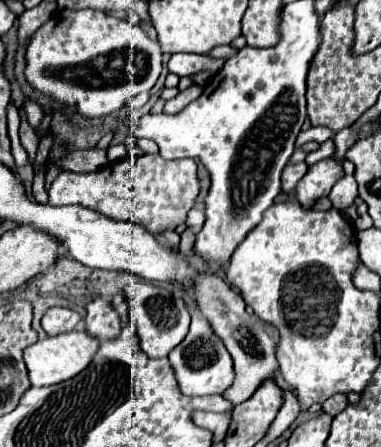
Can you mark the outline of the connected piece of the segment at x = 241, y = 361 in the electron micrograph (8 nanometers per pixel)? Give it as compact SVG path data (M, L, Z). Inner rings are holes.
M188 227L181 235L179 249L185 251L185 255L189 255L189 259L193 259L193 267L197 267L197 275L201 275L201 283L197 283L197 303L199 303L203 315L209 319L213 331L217 331L219 339L223 339L227 351L233 357L235 381L233 381L233 387L229 391L225 391L223 397L229 399L233 405L243 403L267 379L275 381L283 391L291 391L293 395L297 395L295 389L289 383L285 383L279 375L279 363L275 357L275 349L279 345L279 331L273 325L257 319L255 315L247 315L241 295L235 293L221 277L205 275L205 267L201 267L201 257L194 251L195 239L195 235Z

